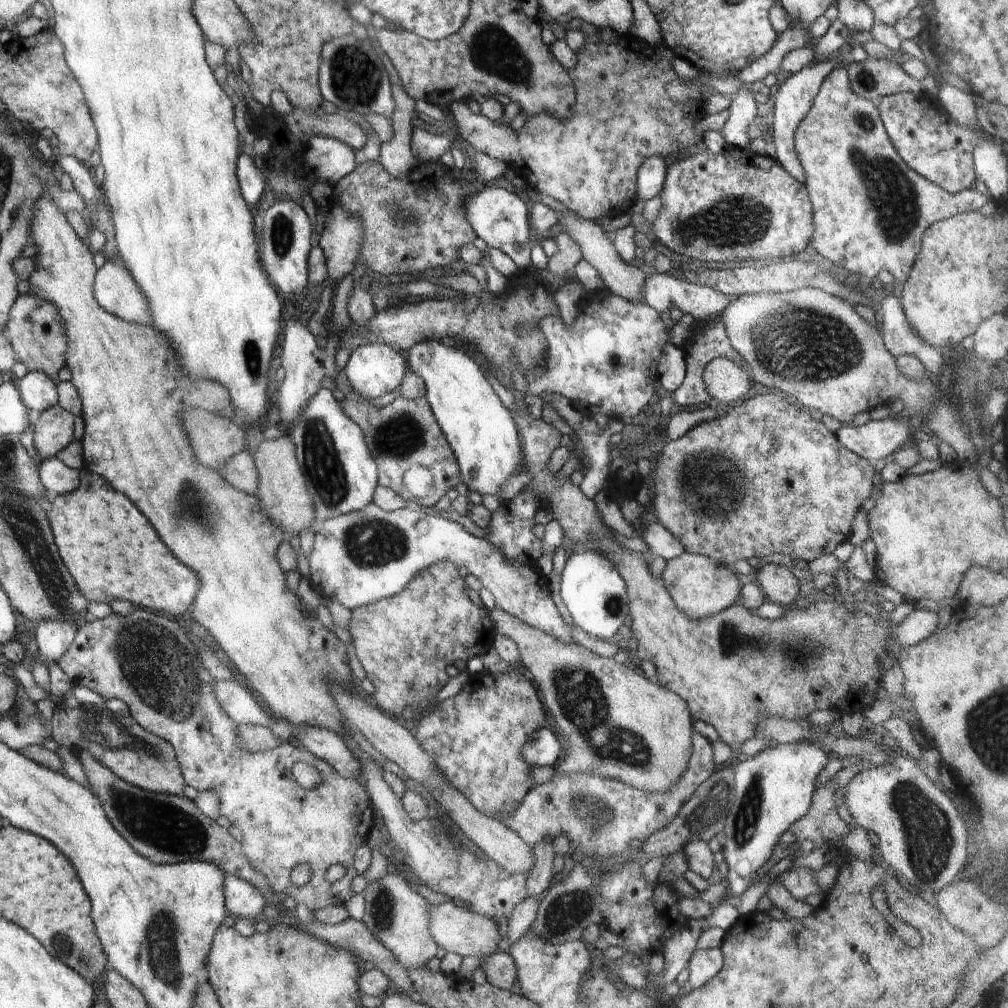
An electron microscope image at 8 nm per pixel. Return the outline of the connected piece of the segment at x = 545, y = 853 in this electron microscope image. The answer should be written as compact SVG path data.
M543 841L533 848L535 864L529 873L526 874L525 883L528 897L542 897L543 893L556 881L552 872L552 862L555 858L553 842Z

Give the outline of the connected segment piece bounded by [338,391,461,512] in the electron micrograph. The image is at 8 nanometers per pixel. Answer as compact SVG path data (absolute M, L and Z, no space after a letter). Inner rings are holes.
M343 392L344 398L339 402L344 415L352 420L363 433L368 451L374 458L378 470L378 486L373 504L384 512L395 512L407 505L414 507L435 506L450 488L455 488L461 482L459 467L440 426L432 415L425 398L417 400L406 399L396 394L396 398L386 406L376 406L373 400L359 393ZM410 470L428 470L434 478L432 490L420 494L412 492L404 482L406 472Z

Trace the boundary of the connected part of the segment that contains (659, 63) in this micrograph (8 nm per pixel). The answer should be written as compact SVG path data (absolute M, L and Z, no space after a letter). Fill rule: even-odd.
M628 32L616 44L586 42L582 50L575 54L576 65L572 69L566 69L577 91L572 117L558 119L552 113L542 111L530 117L523 128L514 132L505 121L494 123L482 114L472 114L467 102L455 103L450 107L450 112L456 117L459 134L468 145L478 152L505 162L526 186L558 200L588 221L614 219L630 212L637 197L637 171L647 157L660 156L670 162L691 151L693 145L702 139L702 134L694 128L706 114L702 88L706 79L718 76L725 78L730 73L714 75L700 72L699 78L684 80L672 72L670 60L674 58L674 54L668 52L666 46L641 42Z

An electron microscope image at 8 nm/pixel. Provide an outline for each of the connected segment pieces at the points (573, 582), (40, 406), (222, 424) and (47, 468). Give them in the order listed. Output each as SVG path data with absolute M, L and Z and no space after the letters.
M588 550L570 556L561 574L560 596L574 624L587 635L598 639L617 639L617 631L630 612L625 583L615 565L605 555Z
M30 371L16 381L16 388L23 404L30 411L42 413L58 404L57 382L54 383L45 373Z
M190 408L182 420L196 459L205 468L218 471L229 457L247 448L246 434L234 419Z
M56 457L44 459L38 470L39 480L50 498L69 494L79 486L78 470L67 467Z

